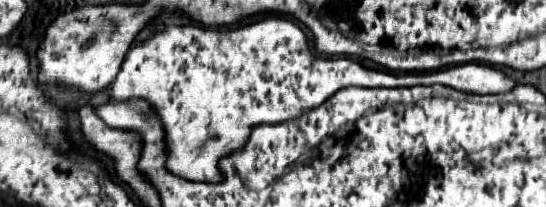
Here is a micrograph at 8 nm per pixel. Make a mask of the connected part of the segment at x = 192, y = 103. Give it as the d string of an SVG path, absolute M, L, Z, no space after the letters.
M266 17L258 23L244 25L236 31L202 29L196 25L168 25L166 29L154 33L150 39L128 49L118 77L110 85L110 101L120 103L128 99L144 99L152 107L156 119L162 123L166 141L166 169L186 181L198 183L222 183L224 173L220 171L220 159L240 151L256 125L260 123L282 123L288 119L298 119L306 111L320 107L328 97L344 87L412 87L412 85L448 85L464 93L506 93L516 87L516 81L502 71L482 65L464 63L454 67L444 67L427 73L390 73L364 69L360 63L338 57L338 61L314 55L308 45L306 33L292 21L284 17Z

